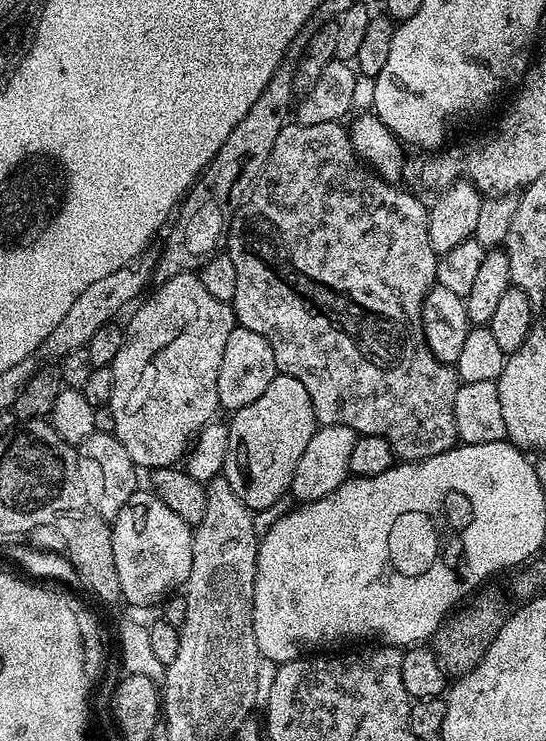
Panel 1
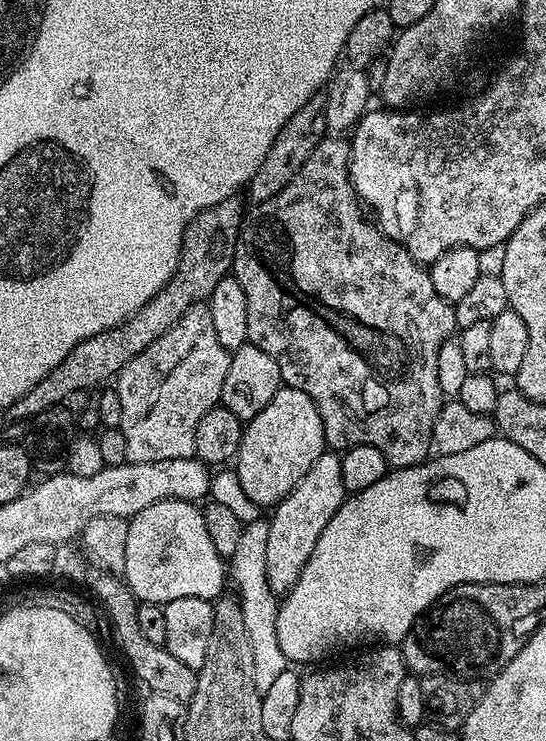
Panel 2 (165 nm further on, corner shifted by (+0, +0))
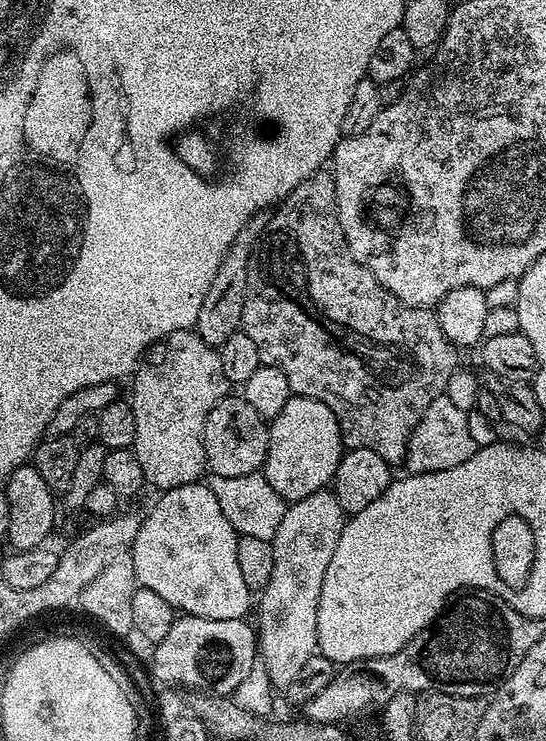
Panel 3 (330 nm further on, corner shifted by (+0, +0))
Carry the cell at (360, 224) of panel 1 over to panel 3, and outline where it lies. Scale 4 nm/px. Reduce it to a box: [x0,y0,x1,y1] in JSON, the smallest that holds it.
[240,170,458,466]

